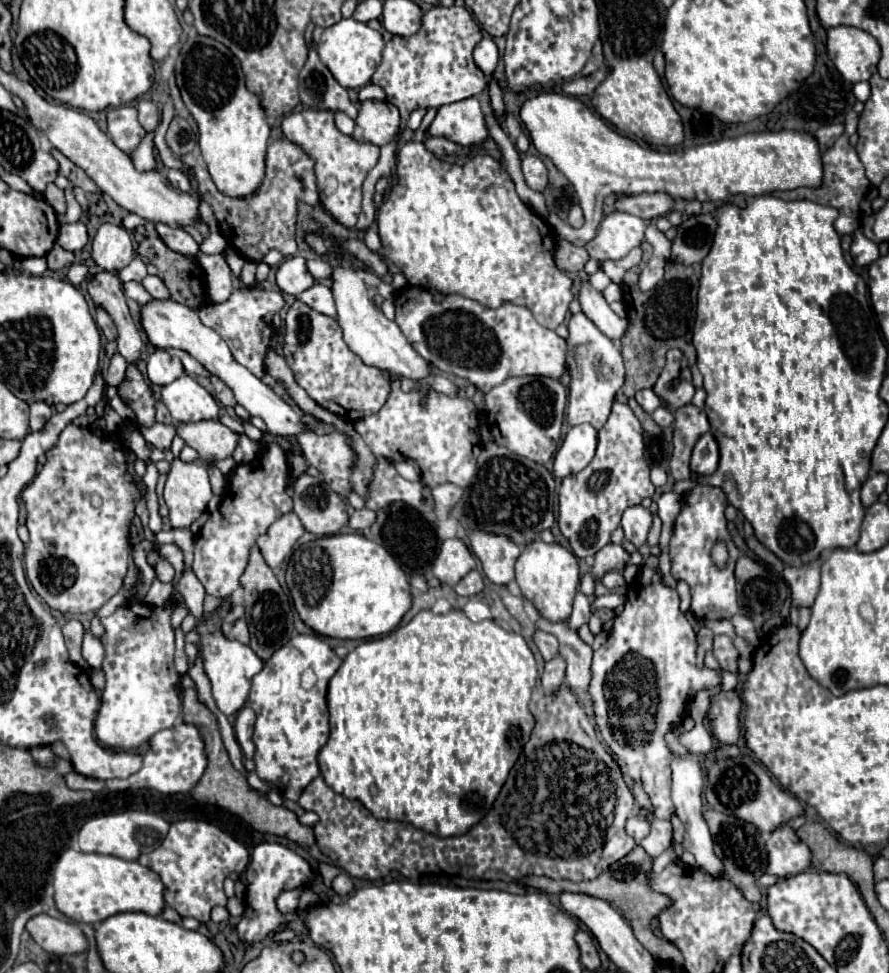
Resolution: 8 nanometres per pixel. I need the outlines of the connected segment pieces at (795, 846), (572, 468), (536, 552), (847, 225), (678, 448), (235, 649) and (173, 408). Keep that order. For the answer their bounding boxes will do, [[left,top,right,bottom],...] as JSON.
[[767,827,811,877],[553,423,597,479],[515,541,579,623],[773,110,871,235],[671,405,709,479],[199,615,263,715],[161,375,219,423]]

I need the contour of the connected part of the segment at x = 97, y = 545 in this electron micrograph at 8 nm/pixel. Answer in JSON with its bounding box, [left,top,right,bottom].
[21,425,139,615]

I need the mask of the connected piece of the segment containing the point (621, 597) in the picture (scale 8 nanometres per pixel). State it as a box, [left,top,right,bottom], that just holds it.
[591,593,627,612]

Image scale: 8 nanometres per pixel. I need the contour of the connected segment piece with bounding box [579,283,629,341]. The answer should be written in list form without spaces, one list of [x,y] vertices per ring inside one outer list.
[[[583,283],[581,291],[579,291],[579,301],[581,301],[583,313],[599,327],[599,331],[603,335],[607,335],[611,341],[623,339],[623,335],[629,327],[629,321],[627,321],[627,317],[615,315],[599,291],[595,291],[589,283]]]

